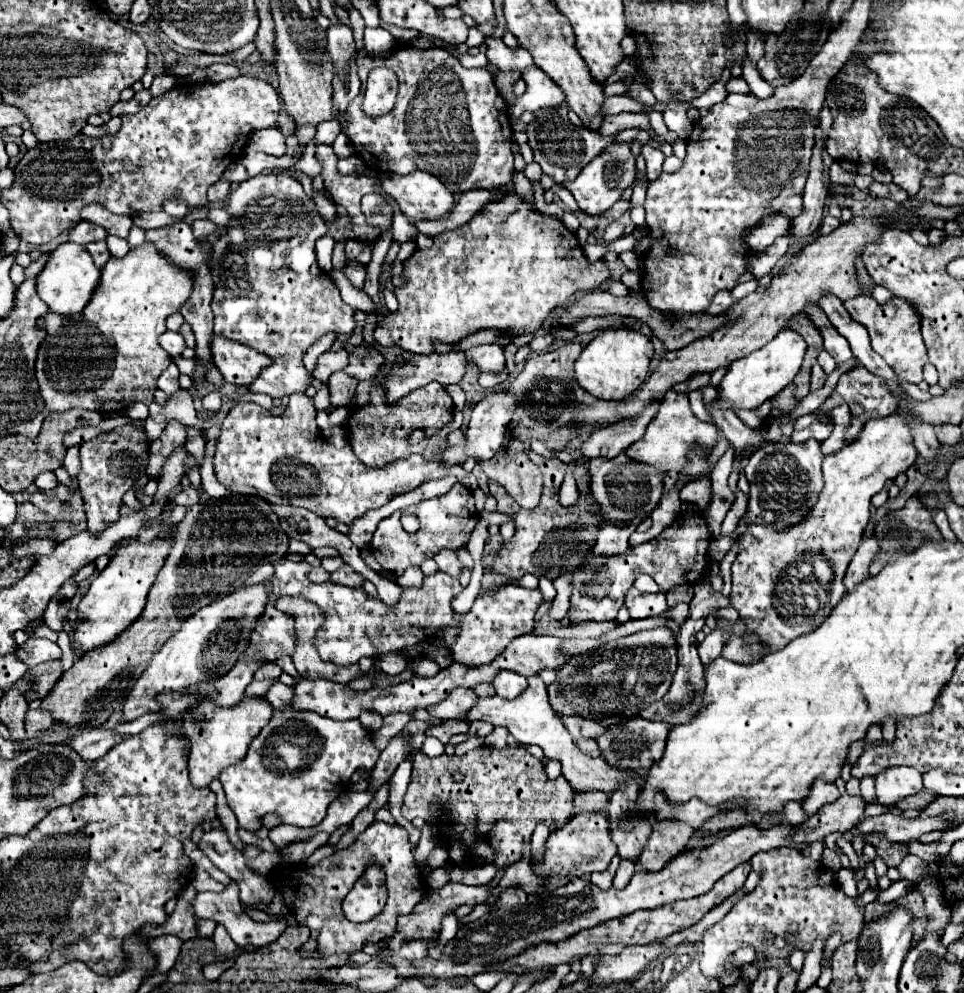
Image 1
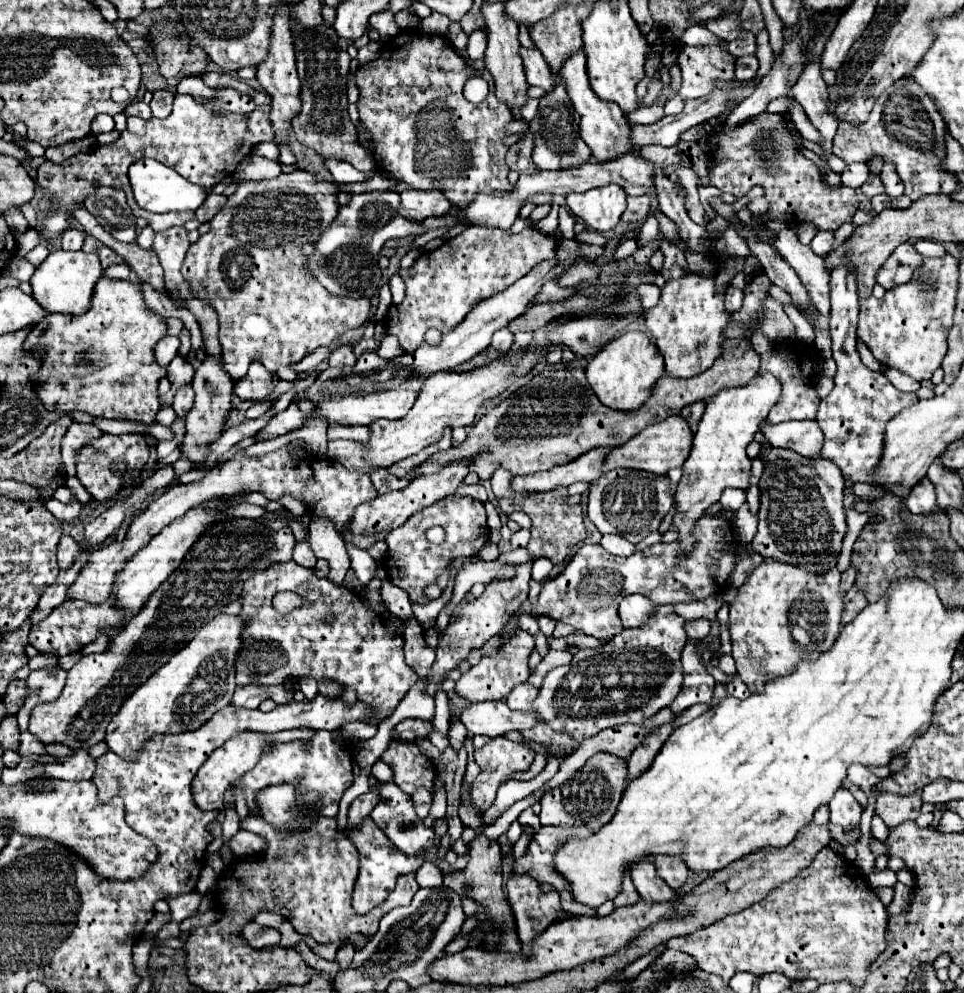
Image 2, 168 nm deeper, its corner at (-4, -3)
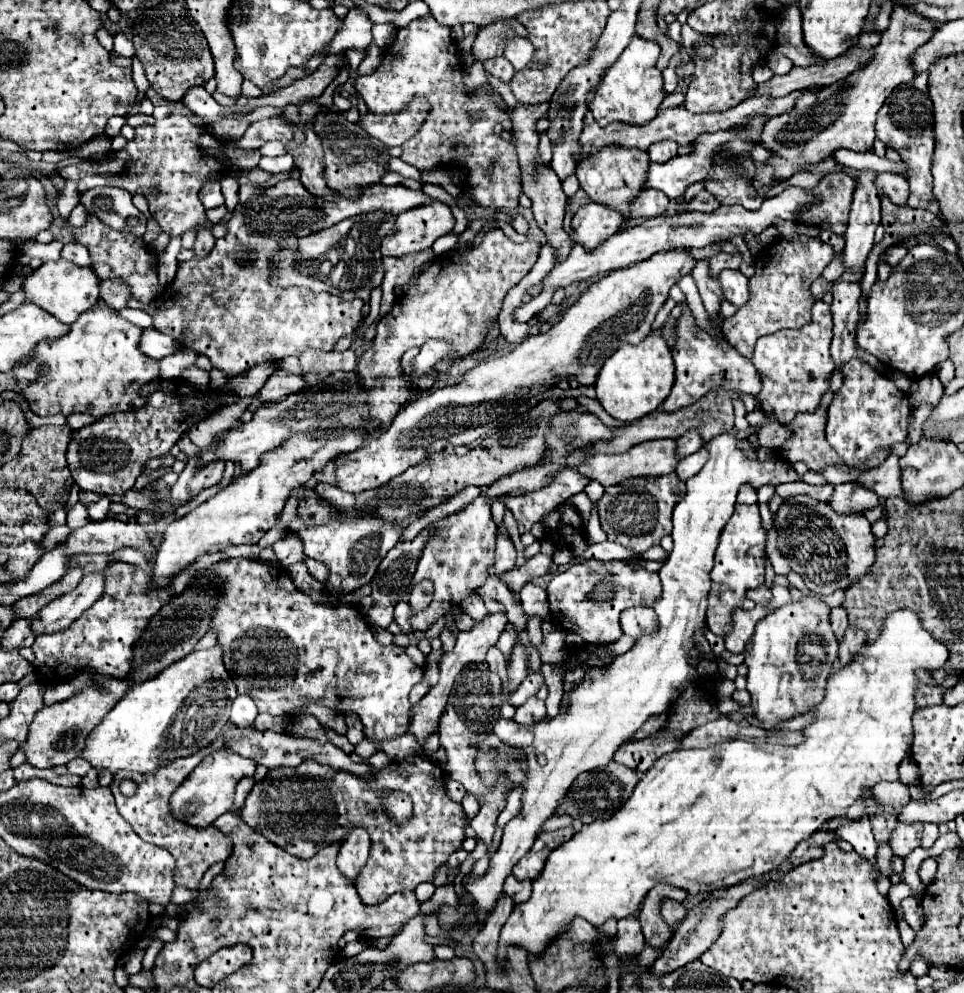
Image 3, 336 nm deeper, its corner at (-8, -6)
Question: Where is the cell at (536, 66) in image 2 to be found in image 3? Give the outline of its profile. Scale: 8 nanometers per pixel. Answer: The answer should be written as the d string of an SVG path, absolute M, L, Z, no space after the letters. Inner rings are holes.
M506 34L506 48L504 48L504 58L512 62L512 66L516 70L522 70L530 64L532 54L534 54L534 46L530 44L528 38L520 38L516 34Z

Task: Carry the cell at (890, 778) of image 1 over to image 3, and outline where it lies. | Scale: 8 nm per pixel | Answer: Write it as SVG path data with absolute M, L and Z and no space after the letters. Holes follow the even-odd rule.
M898 822L898 828L890 838L890 848L894 856L904 860L914 848L920 846L920 840L922 840L922 826L918 826L918 822L916 824Z

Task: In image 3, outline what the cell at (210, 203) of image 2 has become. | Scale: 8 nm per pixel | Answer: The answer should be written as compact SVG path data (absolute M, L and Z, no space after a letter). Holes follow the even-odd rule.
M198 230L196 234L196 242L194 242L194 256L196 258L204 258L206 254L210 254L210 250L214 248L214 236L210 230Z

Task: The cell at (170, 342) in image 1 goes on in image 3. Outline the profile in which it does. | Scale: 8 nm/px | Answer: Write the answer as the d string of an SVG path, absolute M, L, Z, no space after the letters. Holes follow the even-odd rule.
M146 328L142 332L138 348L140 348L142 354L146 354L148 358L154 358L154 360L170 356L170 354L174 354L178 350L176 342L170 336L162 334L162 332L154 330L154 328Z

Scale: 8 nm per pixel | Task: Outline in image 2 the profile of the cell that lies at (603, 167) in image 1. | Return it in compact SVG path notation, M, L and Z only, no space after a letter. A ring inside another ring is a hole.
M604 185L584 193L566 195L568 209L594 231L610 231L626 209L626 191L618 185Z

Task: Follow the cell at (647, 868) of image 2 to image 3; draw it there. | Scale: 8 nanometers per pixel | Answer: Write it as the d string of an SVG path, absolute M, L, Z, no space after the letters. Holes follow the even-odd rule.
M664 900L664 904L662 904L662 916L664 916L664 920L670 926L678 926L686 918L686 914L688 914L688 910L680 902Z

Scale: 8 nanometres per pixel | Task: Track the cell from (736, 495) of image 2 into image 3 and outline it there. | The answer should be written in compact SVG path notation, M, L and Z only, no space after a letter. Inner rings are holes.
M744 484L744 486L740 488L740 492L738 492L738 502L740 502L740 504L754 504L754 502L758 502L758 498L756 498L756 488L752 488L750 484Z

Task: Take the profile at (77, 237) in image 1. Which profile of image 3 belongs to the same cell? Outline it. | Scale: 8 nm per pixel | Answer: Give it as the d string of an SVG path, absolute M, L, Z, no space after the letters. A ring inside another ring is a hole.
M70 242L70 244L66 244L64 248L62 248L62 258L64 260L68 260L68 262L72 262L72 264L76 264L76 266L92 266L92 262L90 262L90 256L86 254L86 248L84 246L78 246L76 242Z

